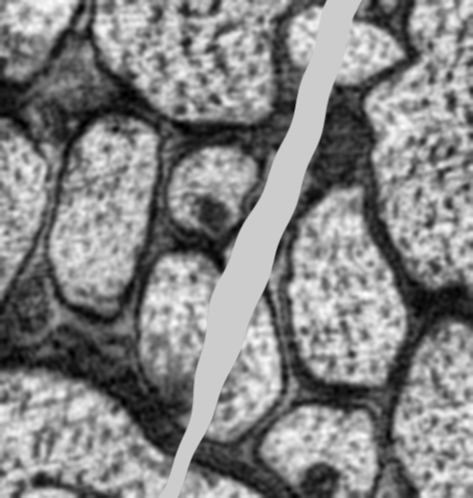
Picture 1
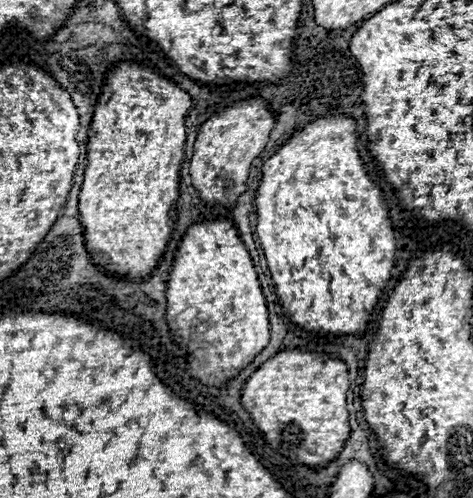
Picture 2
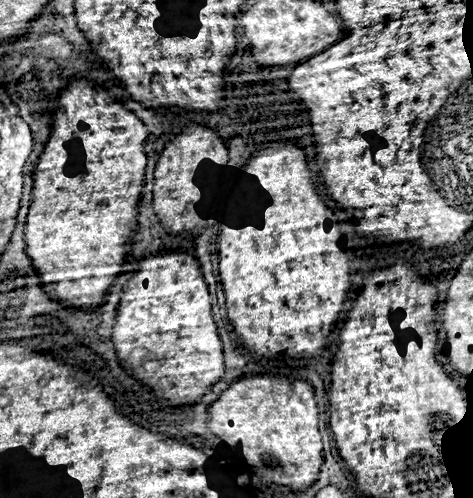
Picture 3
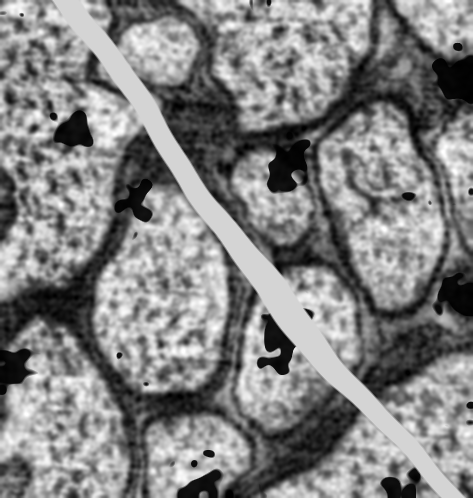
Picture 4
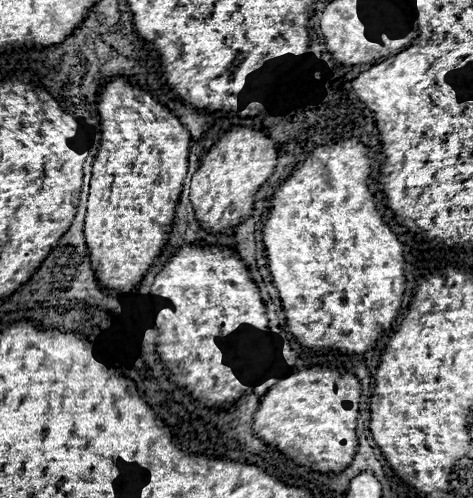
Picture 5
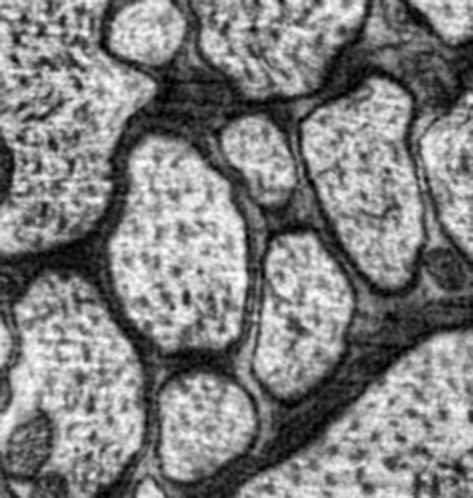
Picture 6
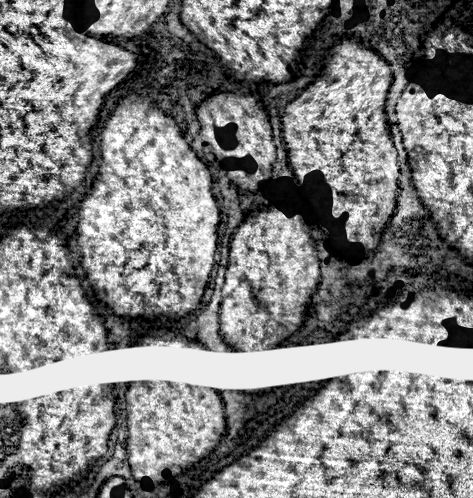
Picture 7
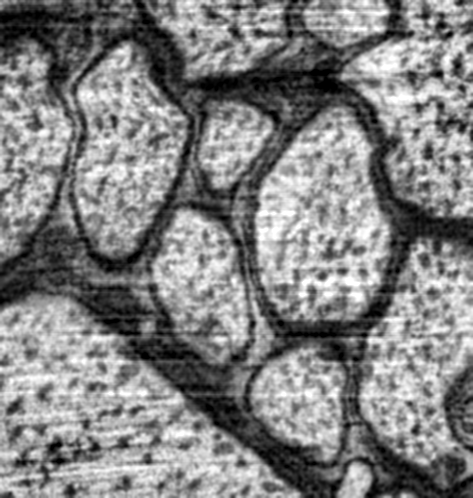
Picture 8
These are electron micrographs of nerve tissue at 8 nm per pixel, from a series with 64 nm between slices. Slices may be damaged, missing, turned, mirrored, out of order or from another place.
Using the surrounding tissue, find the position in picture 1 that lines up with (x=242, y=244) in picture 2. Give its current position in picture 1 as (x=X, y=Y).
(x=268, y=298)

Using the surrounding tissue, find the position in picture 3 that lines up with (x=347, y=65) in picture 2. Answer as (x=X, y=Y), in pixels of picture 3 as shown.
(x=290, y=101)

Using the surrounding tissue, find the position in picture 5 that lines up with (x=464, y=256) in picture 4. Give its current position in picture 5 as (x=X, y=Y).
(x=65, y=244)

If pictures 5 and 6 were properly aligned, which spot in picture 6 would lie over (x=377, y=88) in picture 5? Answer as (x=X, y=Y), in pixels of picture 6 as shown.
(x=133, y=93)

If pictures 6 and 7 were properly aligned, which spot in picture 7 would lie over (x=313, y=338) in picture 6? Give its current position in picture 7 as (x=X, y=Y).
(x=276, y=307)

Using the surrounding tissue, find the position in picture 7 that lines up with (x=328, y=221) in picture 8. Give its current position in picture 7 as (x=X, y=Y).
(x=143, y=209)

